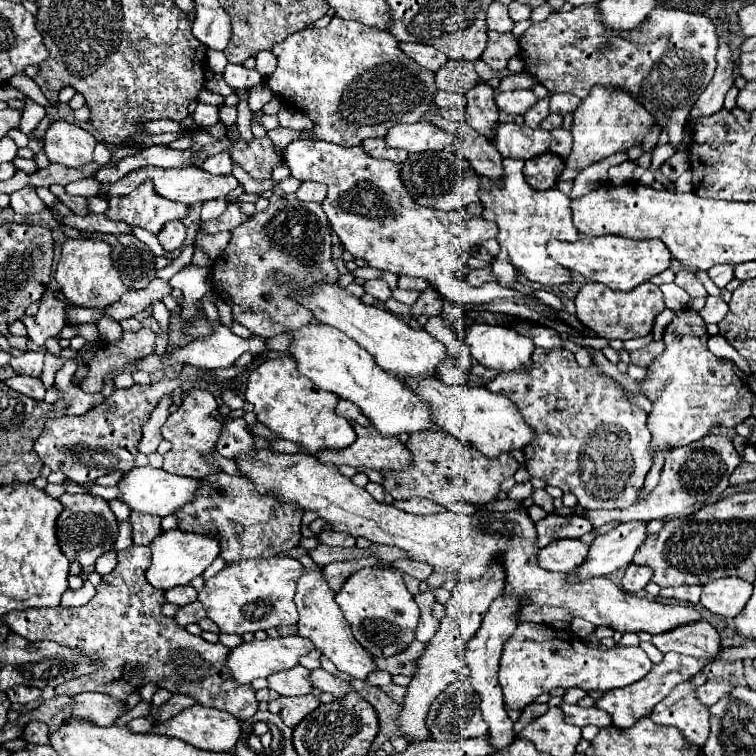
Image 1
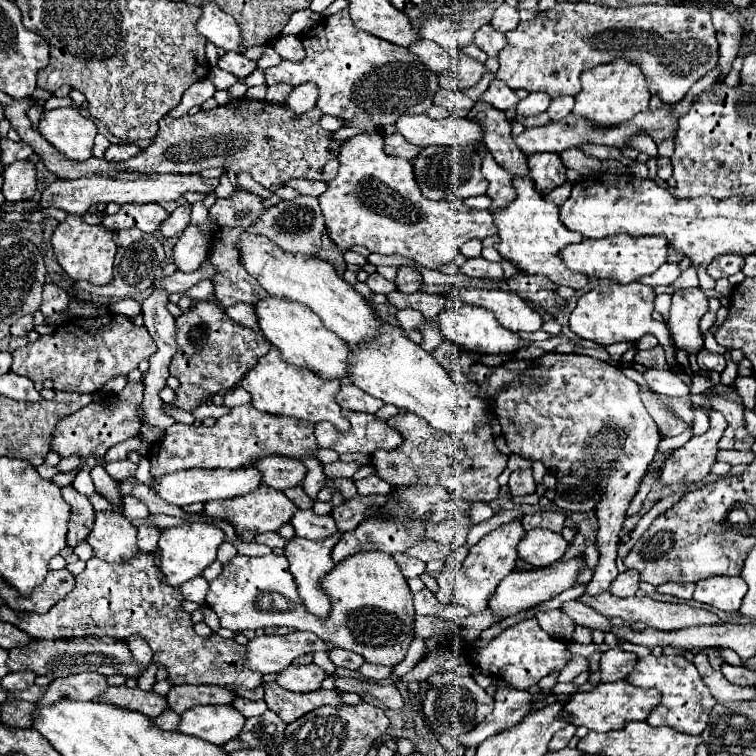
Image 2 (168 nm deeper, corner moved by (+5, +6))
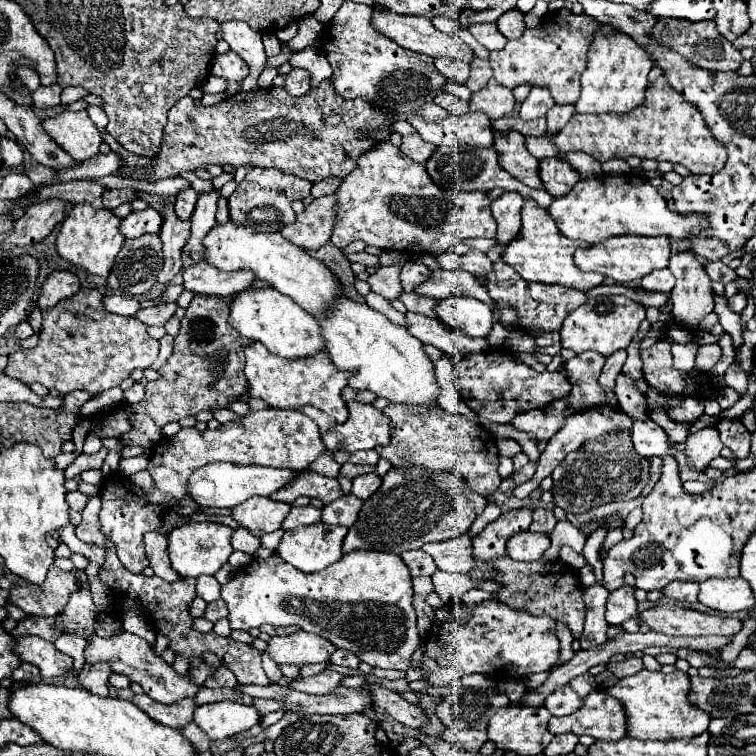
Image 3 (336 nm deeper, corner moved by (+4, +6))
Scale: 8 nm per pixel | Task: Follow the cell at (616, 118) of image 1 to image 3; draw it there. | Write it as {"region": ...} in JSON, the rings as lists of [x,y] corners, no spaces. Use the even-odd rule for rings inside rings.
{"region":[[[608,24],[600,26],[596,32],[596,40],[592,40],[592,48],[588,52],[588,68],[582,74],[582,94],[576,102],[578,112],[592,110],[612,110],[616,114],[624,114],[634,110],[644,102],[644,92],[648,84],[648,72],[654,66],[652,58],[644,48],[640,48],[628,34],[614,30]]]}

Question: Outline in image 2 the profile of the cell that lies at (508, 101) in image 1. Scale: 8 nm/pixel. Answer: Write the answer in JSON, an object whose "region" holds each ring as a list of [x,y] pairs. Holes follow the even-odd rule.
{"region":[[[493,80],[489,84],[489,88],[485,90],[485,94],[481,96],[483,102],[499,108],[499,110],[509,110],[509,108],[515,108],[519,98],[517,94],[503,82],[503,80]]]}

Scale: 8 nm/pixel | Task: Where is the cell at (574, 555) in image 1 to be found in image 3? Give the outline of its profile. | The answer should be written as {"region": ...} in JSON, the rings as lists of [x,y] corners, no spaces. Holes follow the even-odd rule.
{"region":[[[528,530],[528,532],[520,532],[520,534],[512,536],[508,540],[506,548],[508,548],[510,558],[532,562],[532,560],[540,560],[542,554],[550,548],[550,538]]]}

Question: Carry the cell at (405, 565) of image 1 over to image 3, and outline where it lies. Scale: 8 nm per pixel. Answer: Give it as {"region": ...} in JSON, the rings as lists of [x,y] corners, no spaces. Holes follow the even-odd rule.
{"region":[[[410,550],[402,554],[402,560],[406,562],[406,566],[410,568],[412,576],[432,576],[436,572],[436,564],[432,560],[432,556],[428,556],[422,550]]]}

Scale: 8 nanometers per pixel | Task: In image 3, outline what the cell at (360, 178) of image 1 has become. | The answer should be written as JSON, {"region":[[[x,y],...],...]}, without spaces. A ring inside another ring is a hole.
{"region":[[[382,142],[360,156],[358,166],[344,178],[336,198],[338,220],[330,238],[336,248],[364,240],[380,250],[440,254],[464,238],[496,236],[488,192],[450,194],[438,188],[422,164],[404,156],[390,142]]]}

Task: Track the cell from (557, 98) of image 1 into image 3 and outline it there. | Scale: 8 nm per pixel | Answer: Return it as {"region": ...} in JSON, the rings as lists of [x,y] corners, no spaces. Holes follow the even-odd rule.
{"region":[[[566,104],[566,106],[554,106],[546,114],[546,122],[548,122],[546,134],[554,136],[556,132],[560,132],[560,128],[564,128],[564,124],[568,124],[568,120],[572,118],[572,114],[574,114],[574,106],[570,106],[570,104]]]}

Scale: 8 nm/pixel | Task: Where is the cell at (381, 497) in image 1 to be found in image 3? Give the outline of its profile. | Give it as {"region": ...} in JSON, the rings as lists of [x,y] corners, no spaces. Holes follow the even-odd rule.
{"region":[[[364,474],[364,476],[356,476],[352,480],[352,494],[360,500],[368,500],[382,484],[382,478],[378,474]]]}

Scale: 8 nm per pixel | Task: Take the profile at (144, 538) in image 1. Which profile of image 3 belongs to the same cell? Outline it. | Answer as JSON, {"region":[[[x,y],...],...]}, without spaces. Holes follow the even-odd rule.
{"region":[[[148,532],[144,536],[144,546],[146,546],[146,554],[150,560],[150,568],[154,570],[156,576],[160,576],[162,580],[182,580],[180,576],[176,576],[176,572],[172,570],[172,564],[168,560],[168,550],[166,550],[166,536],[162,536],[160,532]]]}

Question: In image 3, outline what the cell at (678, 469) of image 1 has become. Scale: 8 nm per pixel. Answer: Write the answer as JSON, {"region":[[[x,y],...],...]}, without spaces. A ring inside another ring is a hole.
{"region":[[[702,428],[688,436],[686,440],[686,458],[692,468],[702,470],[710,460],[714,460],[722,450],[720,436],[716,428]]]}

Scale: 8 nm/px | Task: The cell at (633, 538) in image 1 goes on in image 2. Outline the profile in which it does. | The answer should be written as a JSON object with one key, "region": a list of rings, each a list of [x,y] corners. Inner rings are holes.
{"region":[[[579,554],[575,558],[569,558],[569,560],[559,560],[555,562],[553,566],[547,566],[547,568],[541,568],[541,570],[531,570],[531,572],[511,572],[509,576],[505,576],[501,580],[501,584],[495,588],[495,592],[491,594],[489,598],[489,604],[487,608],[497,614],[499,618],[509,618],[509,616],[515,616],[517,612],[521,610],[527,610],[527,608],[533,608],[537,604],[543,604],[547,600],[551,600],[553,596],[561,594],[563,590],[571,588],[577,578],[579,578],[579,572],[581,568],[585,568],[585,556]]]}

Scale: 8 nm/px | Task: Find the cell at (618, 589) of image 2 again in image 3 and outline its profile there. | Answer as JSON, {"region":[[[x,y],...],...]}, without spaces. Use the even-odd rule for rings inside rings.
{"region":[[[622,586],[622,588],[614,590],[606,602],[606,622],[610,626],[622,626],[624,620],[636,618],[636,614],[638,614],[636,606],[638,604],[634,600],[634,588]]]}

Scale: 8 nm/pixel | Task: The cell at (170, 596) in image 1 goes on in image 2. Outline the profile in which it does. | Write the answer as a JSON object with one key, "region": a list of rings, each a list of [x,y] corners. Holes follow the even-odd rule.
{"region":[[[199,576],[199,578],[191,578],[185,584],[181,584],[179,590],[181,590],[185,600],[193,600],[197,604],[203,604],[205,602],[205,594],[207,594],[207,586],[209,586],[207,580]]]}

